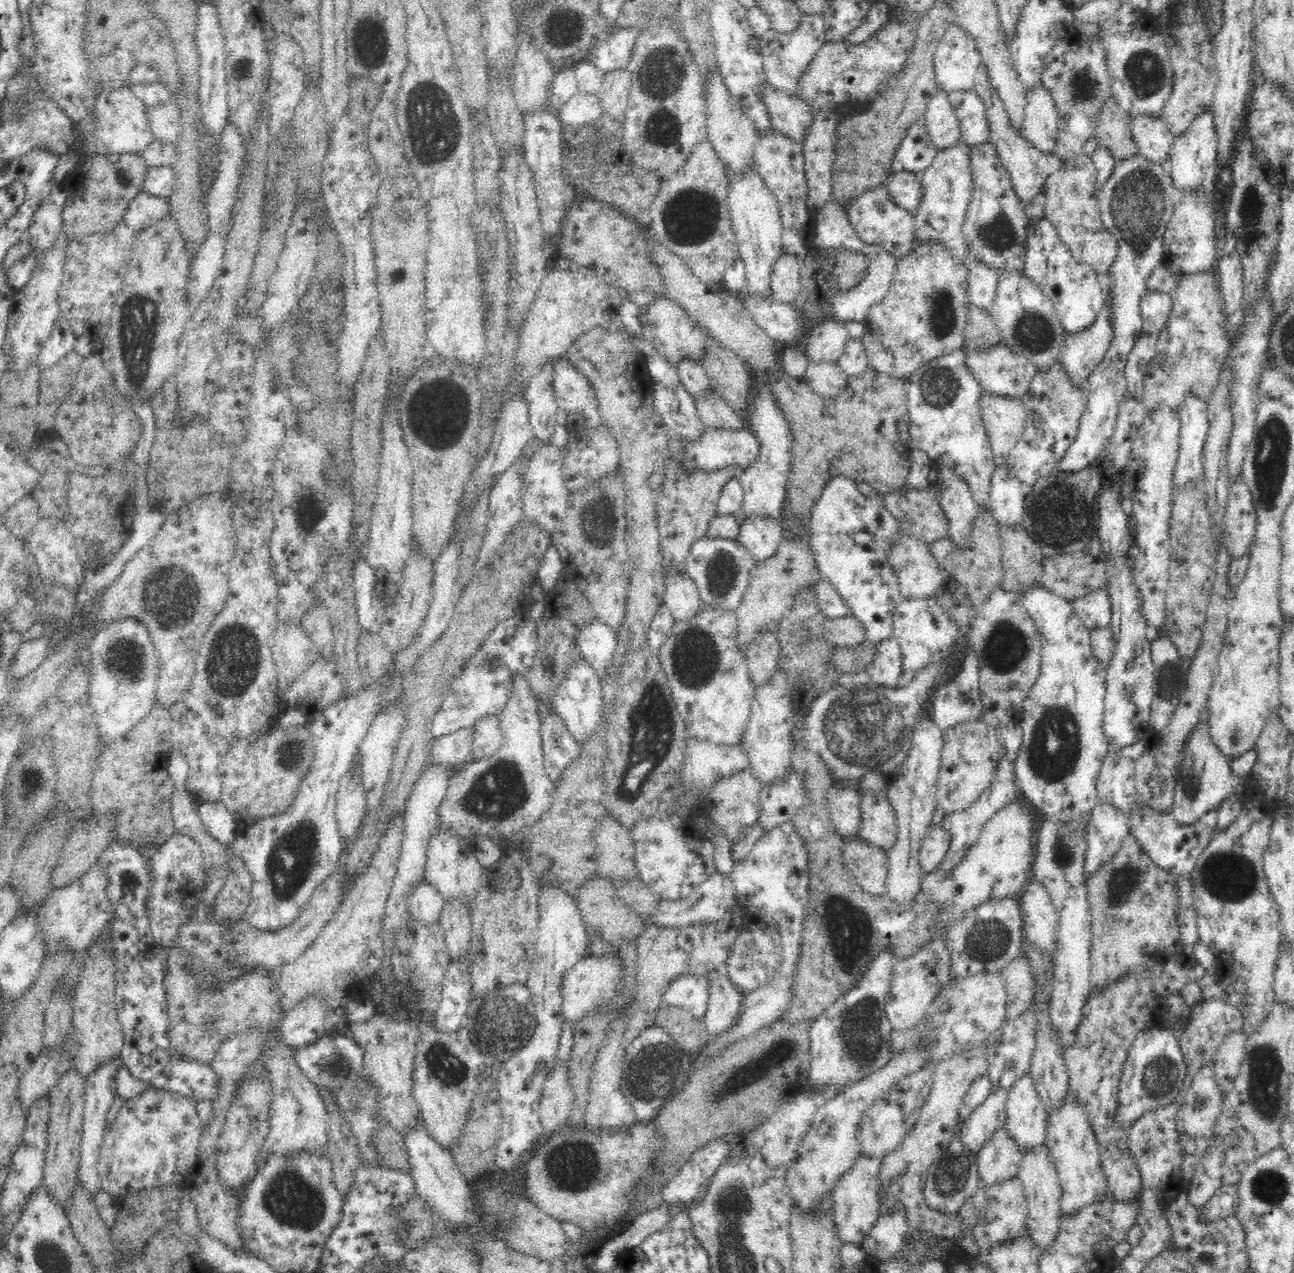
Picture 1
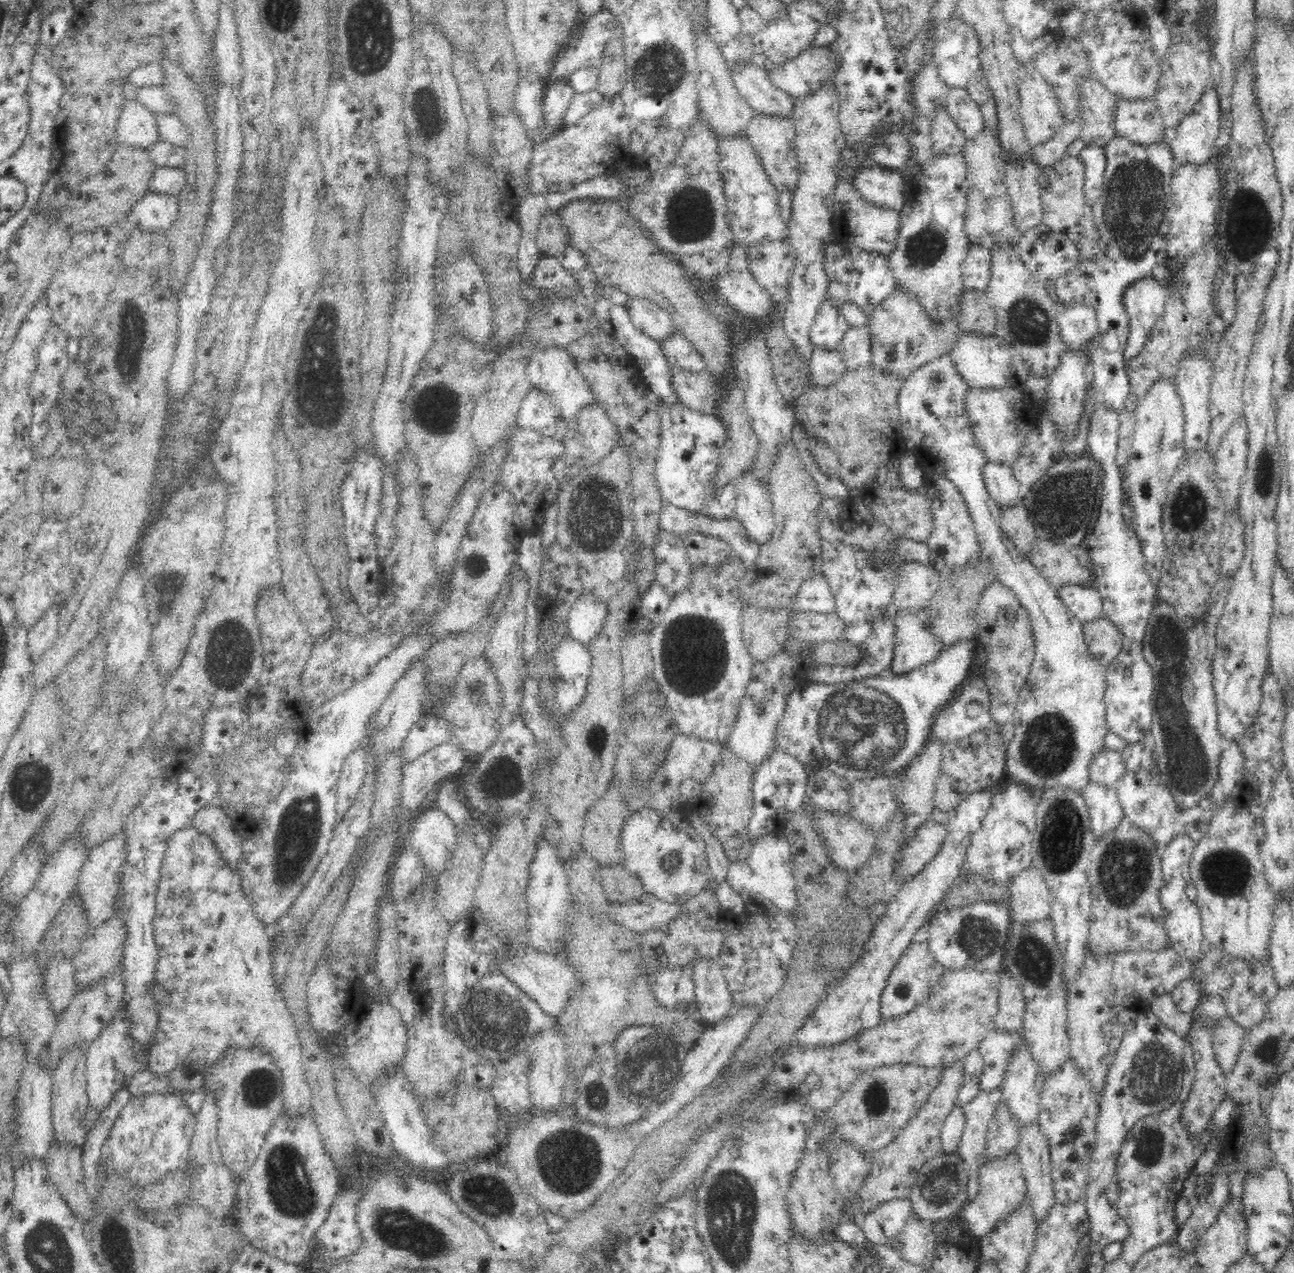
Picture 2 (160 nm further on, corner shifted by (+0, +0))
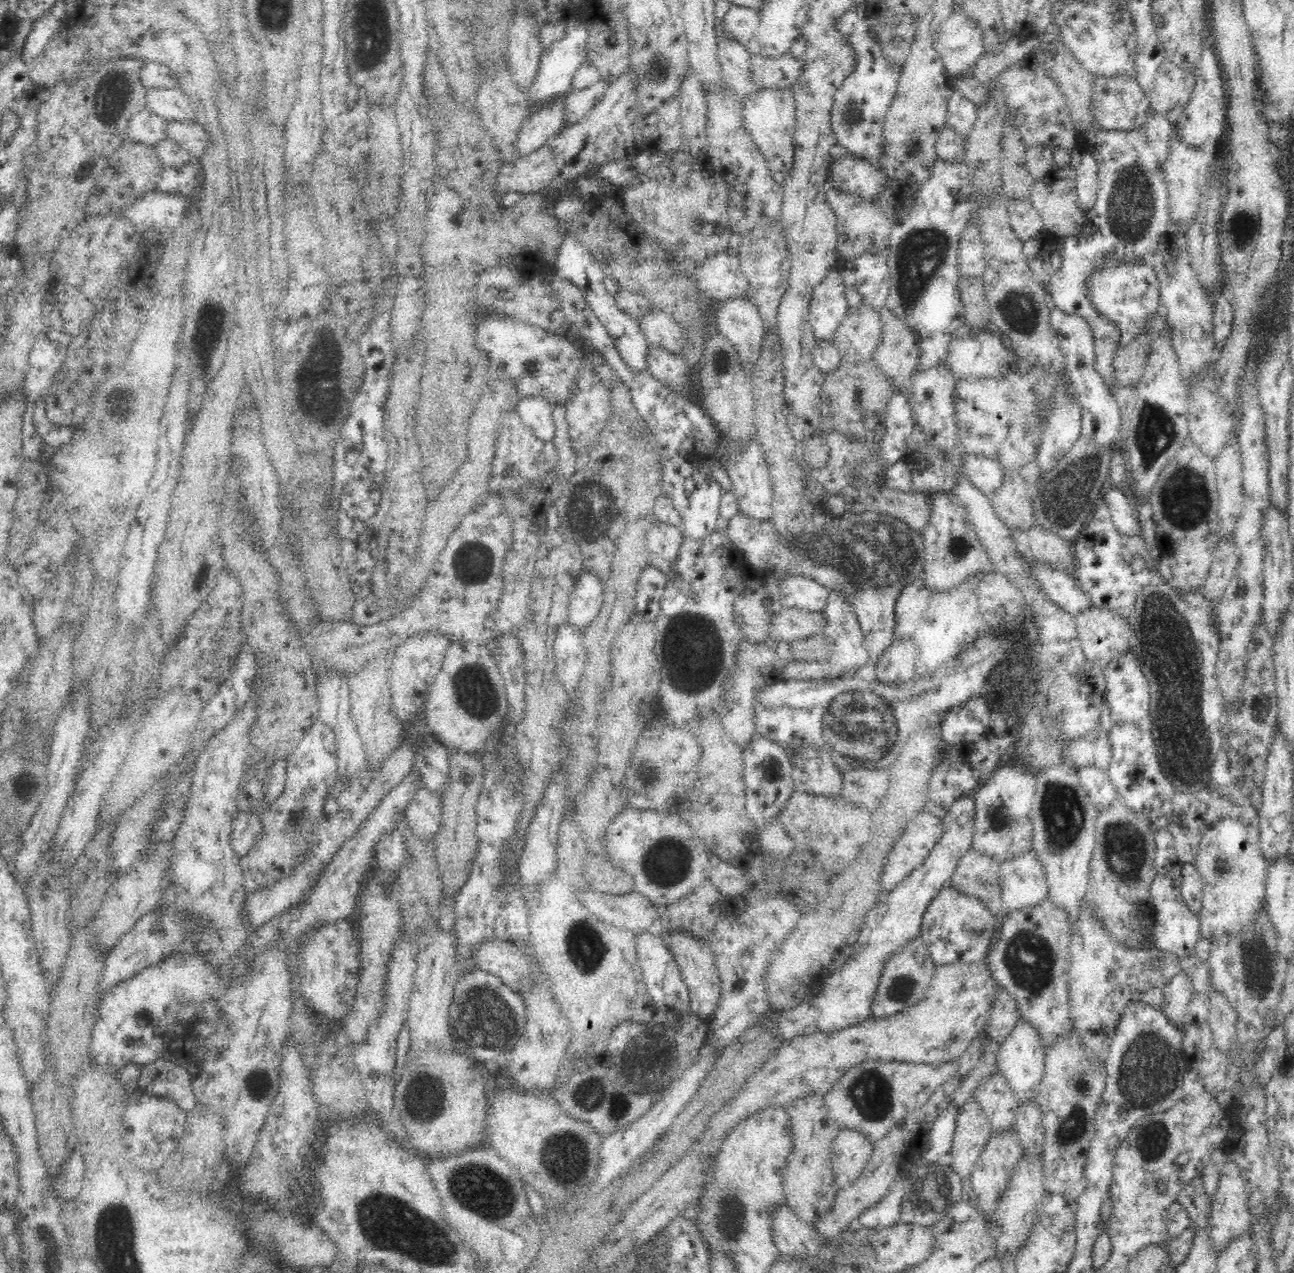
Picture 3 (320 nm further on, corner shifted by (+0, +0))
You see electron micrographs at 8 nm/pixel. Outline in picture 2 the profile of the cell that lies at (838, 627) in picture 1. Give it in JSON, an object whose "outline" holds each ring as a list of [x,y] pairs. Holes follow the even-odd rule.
{"outline":[[[792,610],[787,622],[789,635],[796,639],[818,643],[828,643],[833,639],[844,639],[844,623],[836,612],[817,613]]]}

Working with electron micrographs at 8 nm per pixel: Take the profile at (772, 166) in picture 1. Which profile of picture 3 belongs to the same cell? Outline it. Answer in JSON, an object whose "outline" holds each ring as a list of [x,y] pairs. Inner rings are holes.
{"outline":[[[761,88],[757,93],[745,96],[743,100],[743,123],[756,147],[768,163],[769,173],[782,184],[790,176],[795,158],[793,136],[795,135],[795,96],[786,88]]]}

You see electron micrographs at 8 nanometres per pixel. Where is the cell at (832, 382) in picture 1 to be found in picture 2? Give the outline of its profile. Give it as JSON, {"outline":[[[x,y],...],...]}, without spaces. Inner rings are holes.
{"outline":[[[820,347],[813,350],[808,369],[814,386],[818,387],[831,385],[847,370],[837,349],[826,350]]]}

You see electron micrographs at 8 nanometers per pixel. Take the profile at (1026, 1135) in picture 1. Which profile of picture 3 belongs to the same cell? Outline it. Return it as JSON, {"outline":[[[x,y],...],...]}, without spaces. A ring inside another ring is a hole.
{"outline":[[[1022,1016],[1017,1020],[1012,1034],[1000,1043],[1000,1049],[996,1055],[997,1068],[1006,1077],[1006,1083],[1010,1085],[1010,1089],[1016,1093],[1020,1107],[1024,1101],[1034,1099],[1038,1092],[1045,1071],[1045,1054],[1045,1045],[1040,1034],[1036,1031],[1036,1027],[1028,1021],[1024,1021]]]}

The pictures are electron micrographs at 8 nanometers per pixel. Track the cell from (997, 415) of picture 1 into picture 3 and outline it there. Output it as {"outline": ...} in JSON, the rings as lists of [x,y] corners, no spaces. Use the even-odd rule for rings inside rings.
{"outline":[[[1033,363],[1027,372],[1022,372],[1014,365],[997,377],[981,378],[978,380],[957,379],[956,390],[953,392],[955,417],[957,420],[957,433],[965,452],[988,456],[998,460],[1004,468],[1024,468],[1036,458],[1036,446],[1042,442],[1046,426],[1042,426],[1042,420],[1046,420],[1052,411],[1056,384],[1064,380],[1065,372],[1054,373],[1046,370],[1042,365]]]}

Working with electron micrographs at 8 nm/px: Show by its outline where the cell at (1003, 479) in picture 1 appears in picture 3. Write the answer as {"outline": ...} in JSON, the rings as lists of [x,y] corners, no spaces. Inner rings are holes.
{"outline":[[[974,454],[963,458],[961,473],[986,496],[998,490],[1004,478],[1004,470],[996,460]]]}

